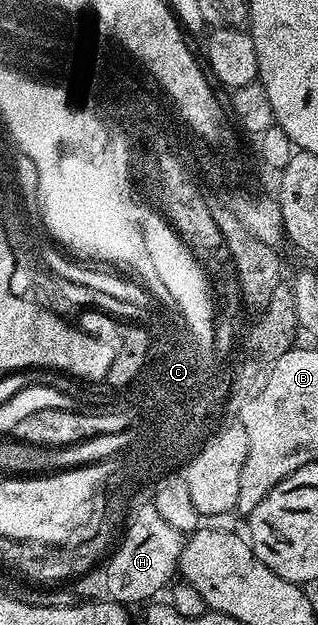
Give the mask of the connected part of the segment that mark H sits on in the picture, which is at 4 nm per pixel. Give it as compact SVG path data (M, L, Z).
M152 502L138 503L124 523L123 535L112 549L113 557L105 568L108 599L126 606L152 601L156 597L153 595L174 579L172 576L175 576L181 563L182 547L183 533L167 523L159 514L159 510L155 510Z

